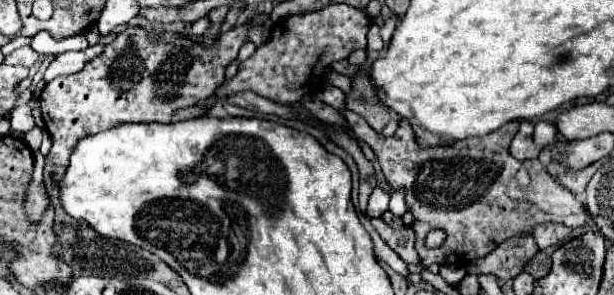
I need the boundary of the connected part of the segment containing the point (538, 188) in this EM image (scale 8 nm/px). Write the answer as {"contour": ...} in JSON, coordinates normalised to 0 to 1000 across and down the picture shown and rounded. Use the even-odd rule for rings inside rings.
{"contour":[[[568,373],[550,376],[578,461],[609,505],[638,641],[661,634],[661,688],[668,722],[678,736],[678,756],[671,763],[678,783],[678,851],[694,905],[707,892],[765,892],[769,878],[782,878],[805,851],[818,817],[844,790],[863,790],[866,769],[883,749],[902,749],[922,769],[941,769],[958,749],[951,688],[919,641],[889,580],[879,539],[844,546],[831,525],[827,492],[844,451],[847,410],[831,410],[788,464],[762,464],[733,492],[687,505],[678,485],[678,458],[664,403],[651,403],[651,431],[642,464],[619,471],[619,458],[609,464],[616,451],[588,393]],[[759,675],[769,692],[746,695],[759,688]],[[700,769],[717,769],[730,790],[730,810],[717,844],[691,837],[691,797]]]}

